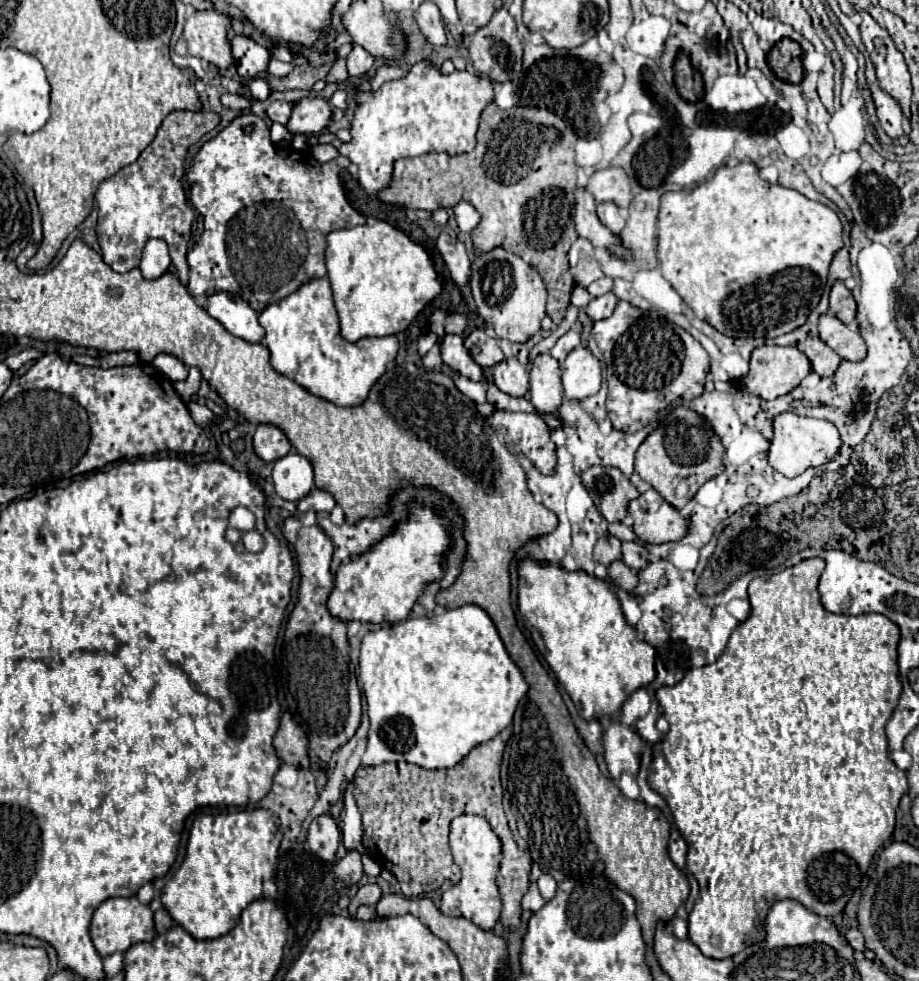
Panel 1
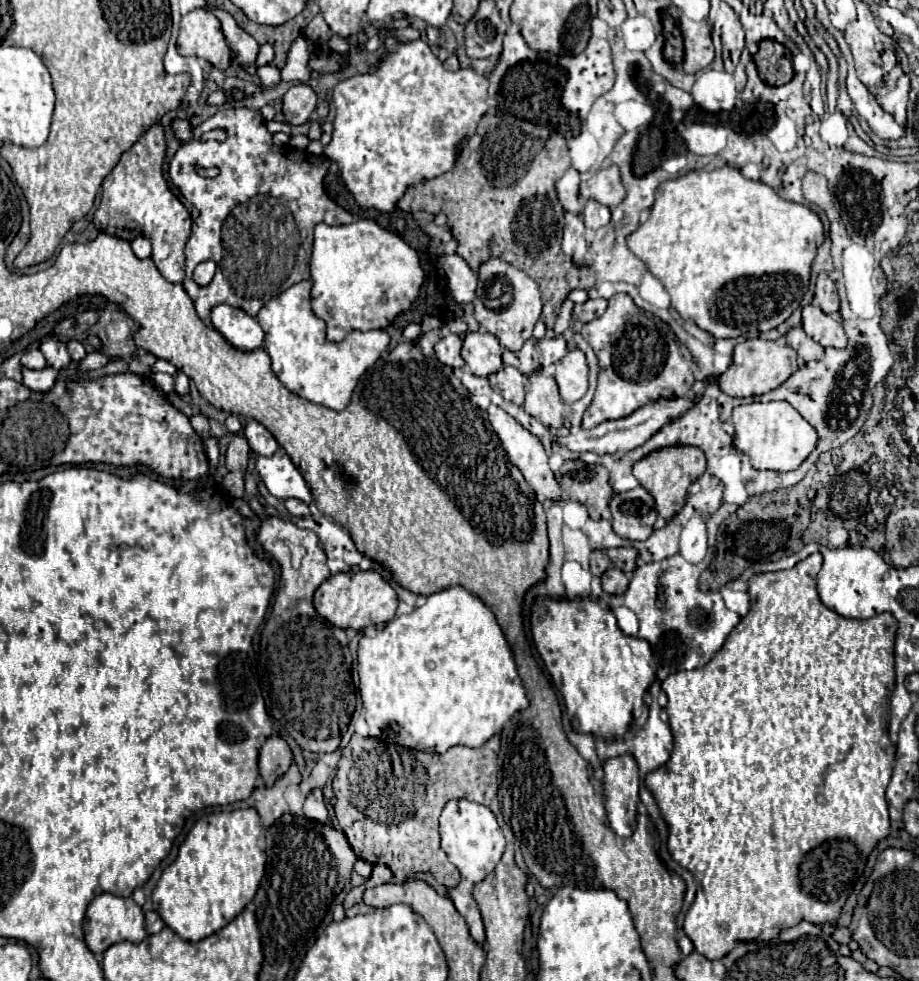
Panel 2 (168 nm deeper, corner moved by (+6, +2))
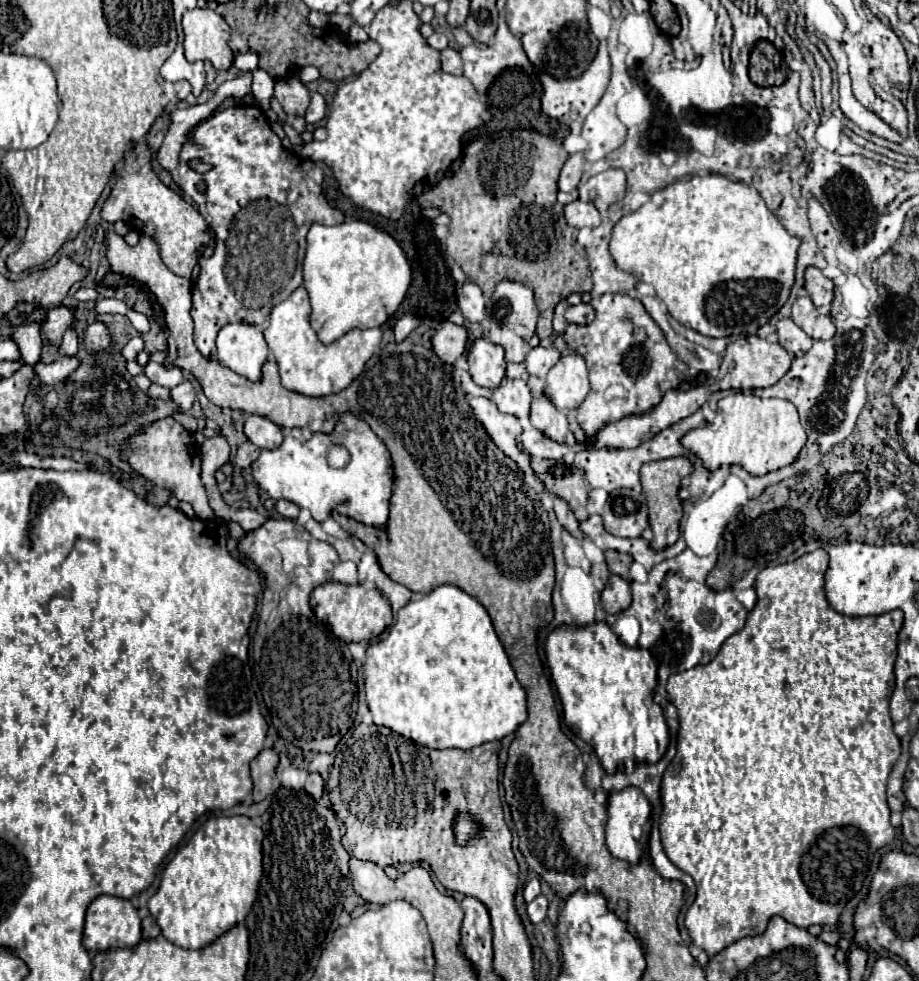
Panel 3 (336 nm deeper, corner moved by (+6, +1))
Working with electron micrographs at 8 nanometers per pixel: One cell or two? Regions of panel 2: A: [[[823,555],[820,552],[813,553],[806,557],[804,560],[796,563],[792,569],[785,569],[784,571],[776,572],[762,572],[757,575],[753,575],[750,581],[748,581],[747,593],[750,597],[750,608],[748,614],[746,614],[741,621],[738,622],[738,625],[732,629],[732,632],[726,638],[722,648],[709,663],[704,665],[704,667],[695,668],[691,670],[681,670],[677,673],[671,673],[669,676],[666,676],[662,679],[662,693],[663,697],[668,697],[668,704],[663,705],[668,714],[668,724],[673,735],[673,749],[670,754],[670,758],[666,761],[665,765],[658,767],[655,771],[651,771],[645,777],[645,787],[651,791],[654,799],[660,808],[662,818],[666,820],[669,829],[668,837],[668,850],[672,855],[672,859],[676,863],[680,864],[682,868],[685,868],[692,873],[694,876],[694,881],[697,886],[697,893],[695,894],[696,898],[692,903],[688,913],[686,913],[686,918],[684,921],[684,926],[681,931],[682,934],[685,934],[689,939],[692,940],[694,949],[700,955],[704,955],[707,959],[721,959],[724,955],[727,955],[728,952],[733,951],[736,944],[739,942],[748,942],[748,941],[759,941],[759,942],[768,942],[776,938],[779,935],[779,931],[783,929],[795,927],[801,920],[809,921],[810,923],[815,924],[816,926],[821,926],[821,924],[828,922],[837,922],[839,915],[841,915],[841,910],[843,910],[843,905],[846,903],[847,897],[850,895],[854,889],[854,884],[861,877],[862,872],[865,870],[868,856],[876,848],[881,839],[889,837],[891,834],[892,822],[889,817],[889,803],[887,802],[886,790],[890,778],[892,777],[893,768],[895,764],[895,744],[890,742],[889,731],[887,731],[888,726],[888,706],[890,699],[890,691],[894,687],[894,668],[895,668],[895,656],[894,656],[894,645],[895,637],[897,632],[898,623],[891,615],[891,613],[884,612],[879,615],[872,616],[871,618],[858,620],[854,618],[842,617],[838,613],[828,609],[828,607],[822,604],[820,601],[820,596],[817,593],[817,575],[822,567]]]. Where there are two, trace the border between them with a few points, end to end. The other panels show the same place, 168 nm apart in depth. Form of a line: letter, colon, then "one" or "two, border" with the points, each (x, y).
A: one

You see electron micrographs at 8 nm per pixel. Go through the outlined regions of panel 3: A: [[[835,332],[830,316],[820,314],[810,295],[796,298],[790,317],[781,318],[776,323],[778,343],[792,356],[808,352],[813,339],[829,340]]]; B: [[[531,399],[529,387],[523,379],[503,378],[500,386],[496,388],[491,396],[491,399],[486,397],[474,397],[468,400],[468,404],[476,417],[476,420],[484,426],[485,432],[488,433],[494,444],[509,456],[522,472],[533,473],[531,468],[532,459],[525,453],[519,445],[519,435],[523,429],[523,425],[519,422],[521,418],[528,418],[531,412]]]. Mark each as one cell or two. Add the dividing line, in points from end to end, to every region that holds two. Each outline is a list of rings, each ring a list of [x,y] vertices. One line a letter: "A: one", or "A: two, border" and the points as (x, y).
A: two, border (788, 317), (801, 328), (813, 338)
B: two, border (491, 399), (501, 411), (511, 413), (518, 419)

